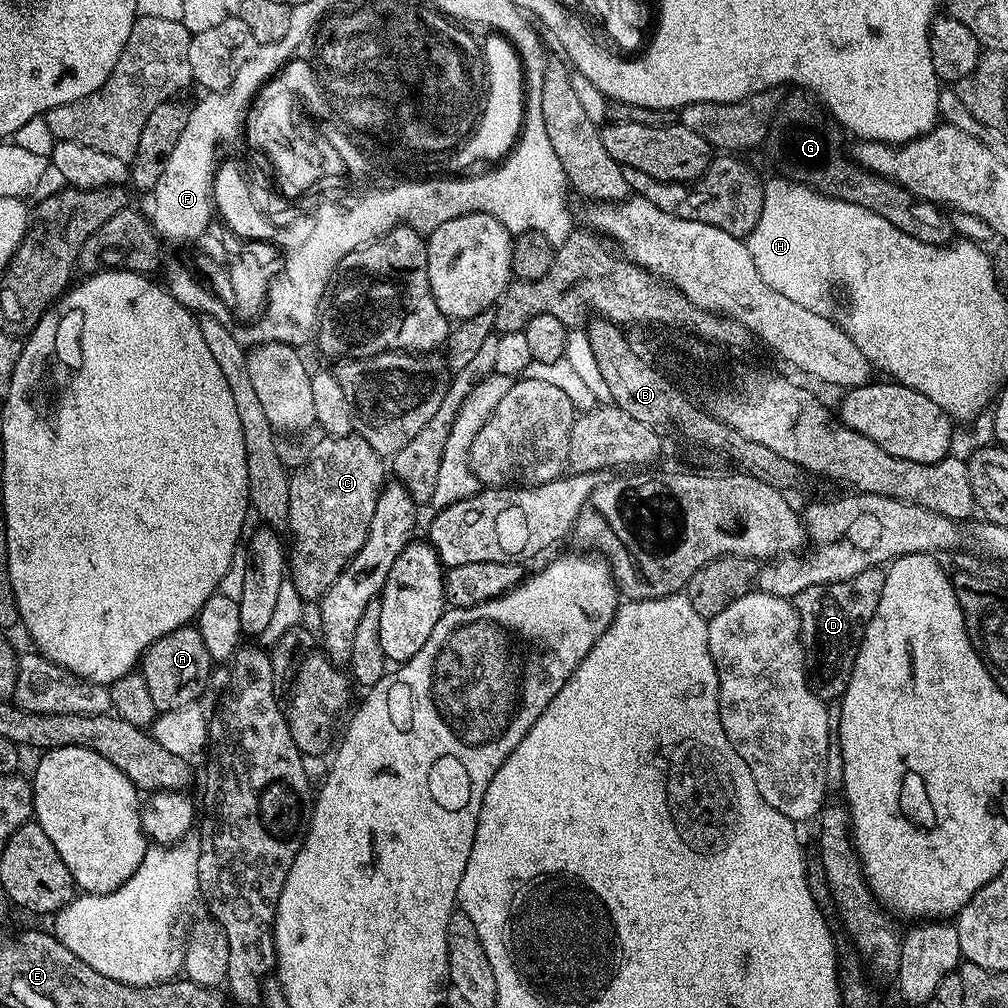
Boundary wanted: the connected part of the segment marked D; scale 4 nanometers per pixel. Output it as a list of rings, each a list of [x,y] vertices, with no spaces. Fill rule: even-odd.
[[[883,567],[867,568],[862,570],[862,574],[854,574],[854,578],[842,582],[806,586],[806,590],[794,597],[808,683],[825,702],[839,701],[848,689],[864,631],[870,618],[874,618],[878,598],[882,598],[884,573]]]

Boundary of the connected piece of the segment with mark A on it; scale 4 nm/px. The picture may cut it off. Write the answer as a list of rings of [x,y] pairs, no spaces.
[[[196,626],[170,630],[170,634],[158,638],[158,642],[149,646],[142,657],[142,674],[146,678],[150,698],[154,698],[157,713],[178,710],[178,706],[197,703],[204,687],[209,687],[213,668],[212,655],[206,650],[206,642],[202,642],[202,634]]]

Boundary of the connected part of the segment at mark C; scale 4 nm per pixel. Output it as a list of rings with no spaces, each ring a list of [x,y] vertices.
[[[324,436],[308,452],[308,461],[297,472],[291,473],[290,514],[287,531],[292,532],[292,554],[290,550],[290,581],[304,602],[319,601],[326,589],[338,578],[340,571],[358,554],[366,534],[370,530],[370,518],[374,518],[374,506],[378,506],[380,491],[384,489],[386,477],[385,457],[380,456],[366,438],[350,436]]]

